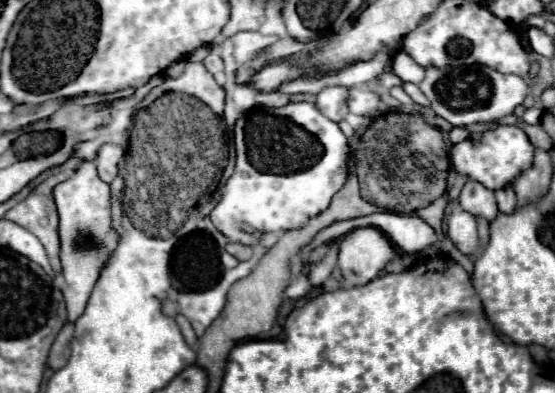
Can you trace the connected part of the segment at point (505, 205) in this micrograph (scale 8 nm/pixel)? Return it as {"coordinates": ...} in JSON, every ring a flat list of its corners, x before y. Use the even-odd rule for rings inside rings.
{"coordinates":[[505,187,505,189,499,189,495,191,495,197,497,197,497,203,499,203,499,211,501,213,513,213,517,209,517,199,515,199,515,191,513,187]]}

